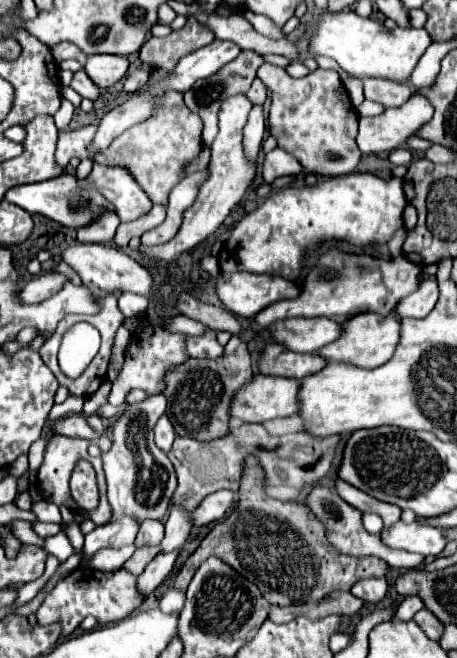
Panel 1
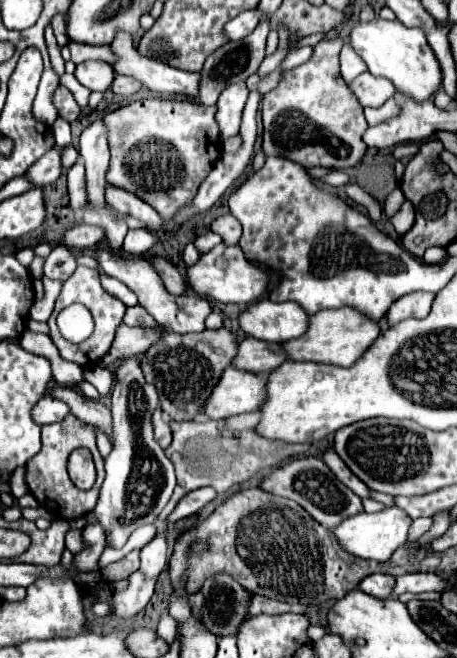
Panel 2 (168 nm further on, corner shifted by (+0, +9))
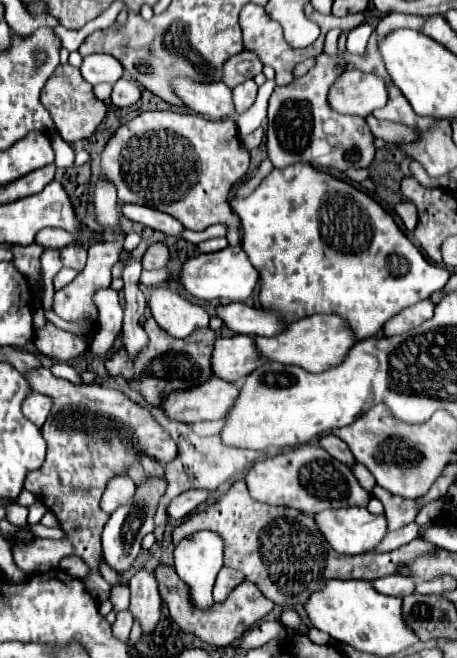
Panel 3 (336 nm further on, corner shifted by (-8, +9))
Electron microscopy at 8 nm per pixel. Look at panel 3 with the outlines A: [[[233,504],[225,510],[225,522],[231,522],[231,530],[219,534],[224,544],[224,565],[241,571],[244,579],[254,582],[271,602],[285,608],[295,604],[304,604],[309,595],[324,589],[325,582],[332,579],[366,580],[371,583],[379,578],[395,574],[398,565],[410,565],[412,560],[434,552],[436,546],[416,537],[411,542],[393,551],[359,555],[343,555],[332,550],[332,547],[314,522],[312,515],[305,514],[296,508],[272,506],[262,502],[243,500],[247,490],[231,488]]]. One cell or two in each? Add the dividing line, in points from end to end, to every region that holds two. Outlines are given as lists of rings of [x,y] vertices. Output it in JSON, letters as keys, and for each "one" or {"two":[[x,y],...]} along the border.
{"A":"one"}

